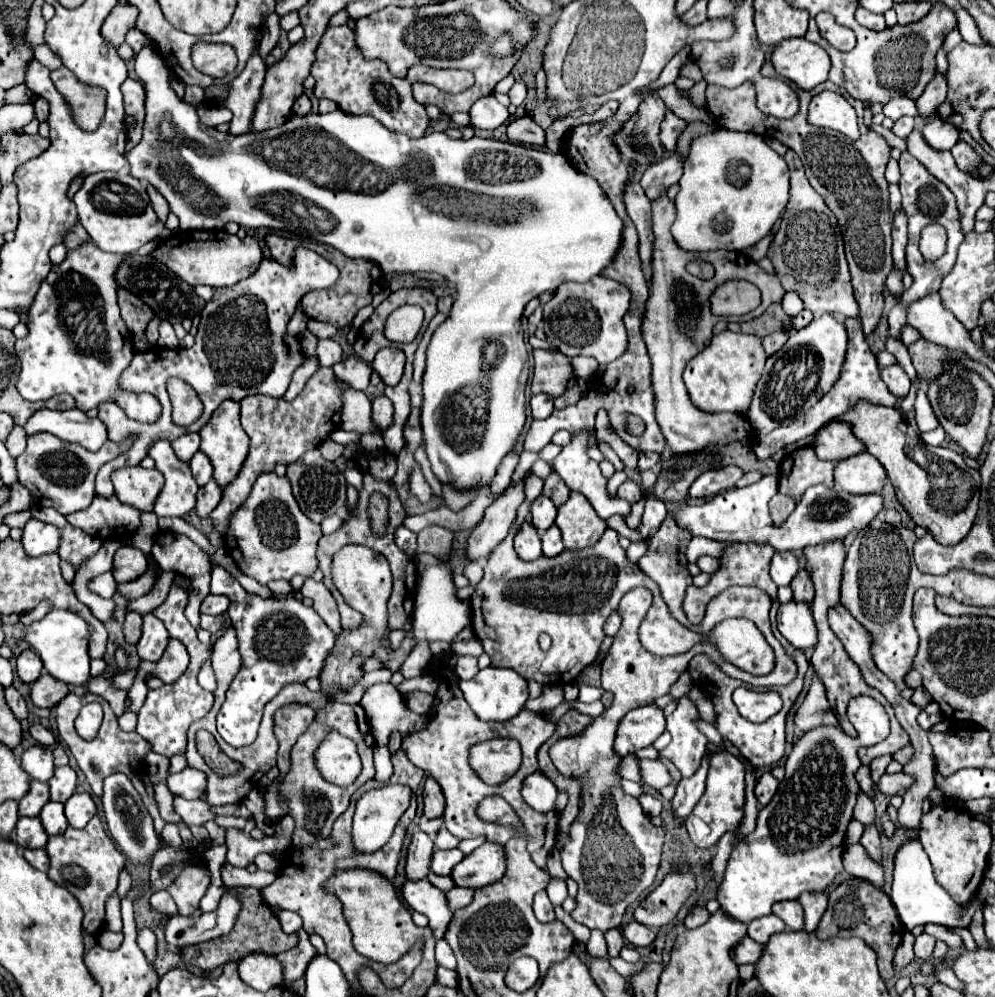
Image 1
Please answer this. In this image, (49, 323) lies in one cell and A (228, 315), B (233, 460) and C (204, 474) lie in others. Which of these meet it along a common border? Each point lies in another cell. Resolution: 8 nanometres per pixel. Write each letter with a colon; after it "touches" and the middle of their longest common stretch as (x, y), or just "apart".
A: touches (134, 391)
B: apart
C: apart

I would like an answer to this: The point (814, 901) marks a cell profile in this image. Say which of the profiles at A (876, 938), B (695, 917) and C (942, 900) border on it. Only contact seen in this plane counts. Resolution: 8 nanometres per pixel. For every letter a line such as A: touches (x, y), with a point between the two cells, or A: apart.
A: touches (822, 914)
B: apart
C: apart

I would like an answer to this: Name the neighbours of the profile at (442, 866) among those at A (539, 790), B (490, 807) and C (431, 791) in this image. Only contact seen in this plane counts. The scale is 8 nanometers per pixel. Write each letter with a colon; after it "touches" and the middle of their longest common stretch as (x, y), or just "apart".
A: apart
B: apart
C: apart

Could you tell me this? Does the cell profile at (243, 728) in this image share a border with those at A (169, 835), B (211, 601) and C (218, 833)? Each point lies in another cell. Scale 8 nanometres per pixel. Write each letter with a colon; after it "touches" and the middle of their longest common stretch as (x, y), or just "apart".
A: apart
B: touches (224, 595)
C: apart

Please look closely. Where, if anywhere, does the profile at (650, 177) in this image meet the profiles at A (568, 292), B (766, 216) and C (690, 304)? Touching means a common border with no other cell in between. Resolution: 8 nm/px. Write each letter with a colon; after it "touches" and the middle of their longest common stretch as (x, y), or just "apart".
A: apart
B: touches (683, 168)
C: touches (659, 195)

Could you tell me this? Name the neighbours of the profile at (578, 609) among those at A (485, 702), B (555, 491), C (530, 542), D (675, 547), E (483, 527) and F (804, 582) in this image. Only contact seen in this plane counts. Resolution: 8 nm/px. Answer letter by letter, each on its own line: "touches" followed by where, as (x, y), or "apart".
A: touches (511, 668)
B: touches (543, 486)
C: touches (514, 547)
D: touches (661, 595)
E: touches (513, 523)
F: apart

